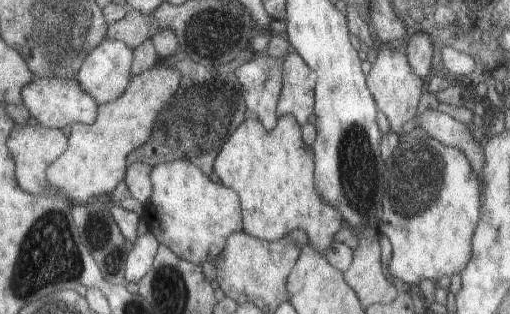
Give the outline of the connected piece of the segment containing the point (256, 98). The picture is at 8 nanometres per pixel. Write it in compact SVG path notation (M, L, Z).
M259 54L257 60L241 66L237 76L245 88L249 114L255 116L265 130L273 130L279 124L277 104L281 102L285 80L285 58L273 58Z

